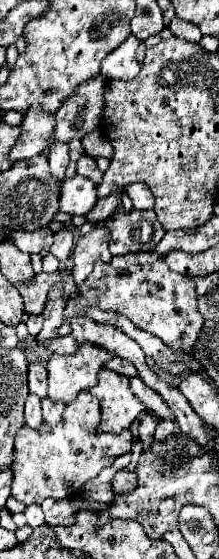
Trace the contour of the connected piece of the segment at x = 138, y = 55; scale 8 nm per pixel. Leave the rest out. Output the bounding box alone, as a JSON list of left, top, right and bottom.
[101,35,145,81]

